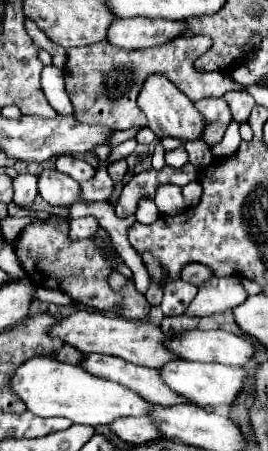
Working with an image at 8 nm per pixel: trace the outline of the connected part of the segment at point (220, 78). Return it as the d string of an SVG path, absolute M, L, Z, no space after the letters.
M204 35L194 37L180 37L180 41L172 41L172 45L164 45L160 49L120 49L116 45L110 45L108 41L94 43L88 47L76 47L68 49L68 59L64 65L64 81L66 81L66 93L70 99L106 99L102 109L80 113L80 121L88 123L104 123L112 125L112 129L132 129L132 127L144 127L146 117L136 105L136 97L140 93L140 87L144 79L150 75L166 75L172 79L183 93L190 97L190 101L200 101L204 97L222 97L230 91L230 77L224 73L198 73L194 69L194 61L204 55L212 47L212 39Z

